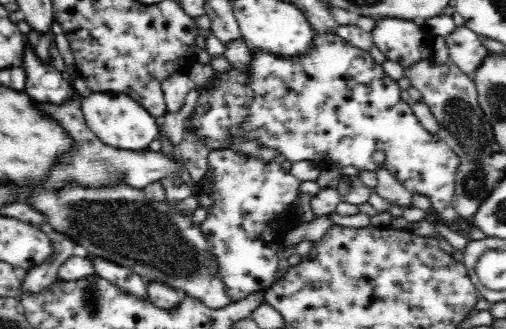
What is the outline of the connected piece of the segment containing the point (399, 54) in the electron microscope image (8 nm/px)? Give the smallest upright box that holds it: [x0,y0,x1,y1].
[370,17,434,65]

